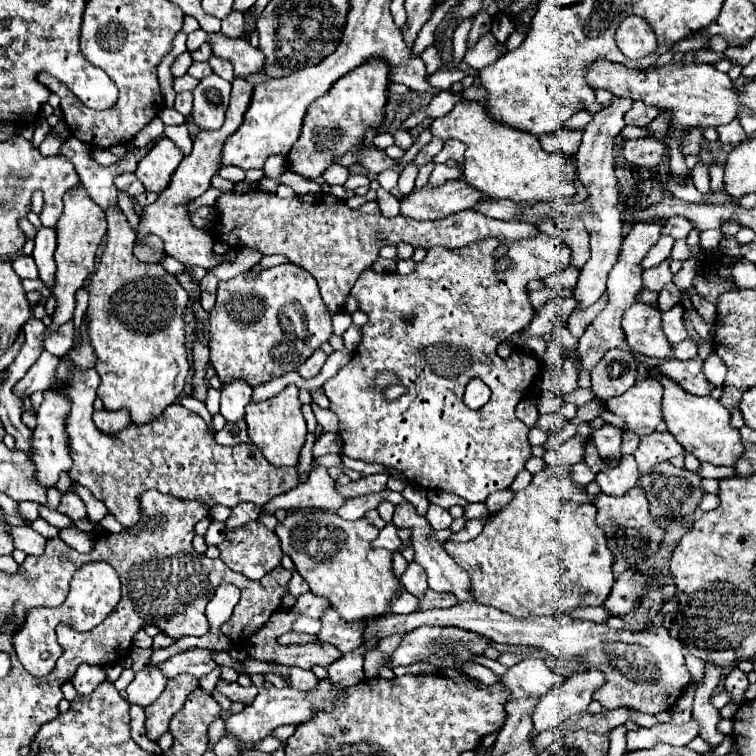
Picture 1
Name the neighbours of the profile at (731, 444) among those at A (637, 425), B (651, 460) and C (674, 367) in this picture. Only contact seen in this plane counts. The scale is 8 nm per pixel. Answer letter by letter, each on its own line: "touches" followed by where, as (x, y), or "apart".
A: touches (662, 399)
B: touches (676, 439)
C: touches (682, 387)

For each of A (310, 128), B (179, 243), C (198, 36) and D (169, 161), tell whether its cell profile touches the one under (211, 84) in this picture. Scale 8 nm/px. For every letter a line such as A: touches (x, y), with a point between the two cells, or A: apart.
A: apart
B: touches (225, 112)
C: apart
D: apart

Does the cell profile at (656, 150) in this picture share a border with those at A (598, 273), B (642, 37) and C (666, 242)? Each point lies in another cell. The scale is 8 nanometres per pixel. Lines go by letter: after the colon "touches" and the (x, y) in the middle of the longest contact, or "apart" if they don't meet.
A: touches (617, 152)
B: apart
C: apart

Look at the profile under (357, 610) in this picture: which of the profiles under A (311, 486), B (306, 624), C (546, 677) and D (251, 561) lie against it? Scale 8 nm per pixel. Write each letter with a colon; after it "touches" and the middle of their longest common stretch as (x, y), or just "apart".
A: touches (313, 509)
B: apart
C: apart
D: touches (279, 541)

